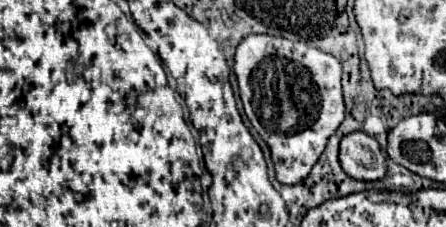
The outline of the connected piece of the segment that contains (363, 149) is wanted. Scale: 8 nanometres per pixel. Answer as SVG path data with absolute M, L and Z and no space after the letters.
M362 131L342 137L340 165L356 181L378 181L386 175L386 159L378 141Z

